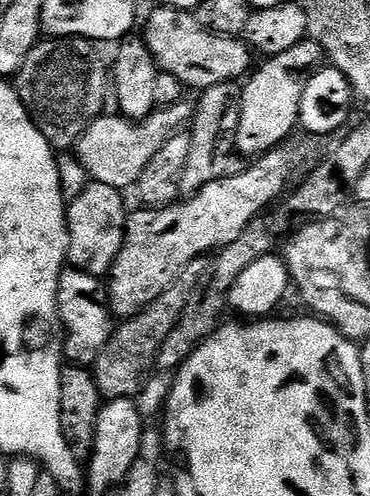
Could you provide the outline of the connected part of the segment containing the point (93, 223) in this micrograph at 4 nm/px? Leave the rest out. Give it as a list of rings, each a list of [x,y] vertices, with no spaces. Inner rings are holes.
[[[91,183],[88,184],[85,191],[81,191],[81,195],[77,195],[77,199],[69,202],[67,207],[67,234],[71,238],[69,239],[69,247],[67,248],[67,261],[70,268],[80,269],[100,279],[106,278],[110,274],[113,263],[123,246],[125,231],[127,230],[129,209],[123,206],[123,197],[124,194],[120,190],[108,185]]]

